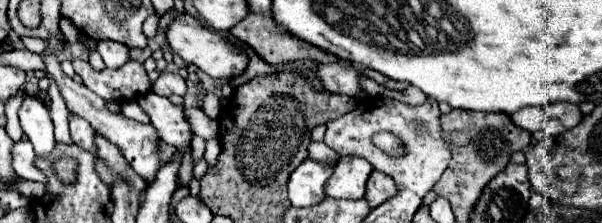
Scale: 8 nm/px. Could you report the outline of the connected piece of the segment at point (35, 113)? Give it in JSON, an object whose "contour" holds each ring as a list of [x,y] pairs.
{"contour":[[[26,95],[18,115],[20,115],[20,125],[22,125],[24,133],[28,135],[30,143],[34,145],[36,155],[48,157],[56,147],[54,125],[52,125],[48,107],[40,101],[34,101],[32,95]]]}

